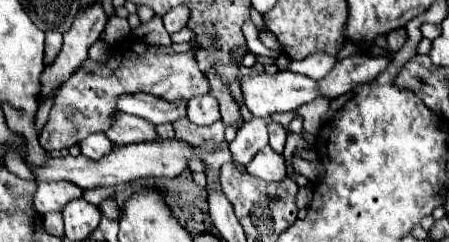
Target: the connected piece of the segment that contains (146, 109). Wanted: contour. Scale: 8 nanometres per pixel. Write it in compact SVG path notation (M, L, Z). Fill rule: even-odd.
M123 94L117 96L117 110L135 114L139 118L145 118L151 124L165 124L165 122L175 122L183 118L187 100L175 100L167 102L151 94Z

